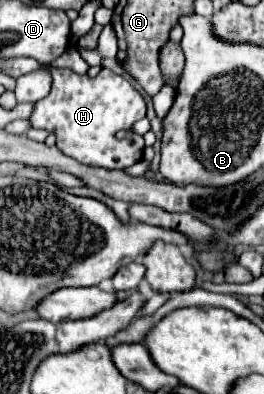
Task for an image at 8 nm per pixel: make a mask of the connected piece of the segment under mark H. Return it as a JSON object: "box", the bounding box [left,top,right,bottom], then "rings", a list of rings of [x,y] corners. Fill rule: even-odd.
{"box":[30,66,146,170],"rings":[[[46,66],[52,72],[52,90],[46,98],[42,98],[40,102],[36,102],[36,108],[32,112],[30,124],[32,128],[44,128],[48,132],[56,134],[56,148],[66,154],[72,156],[74,160],[88,164],[88,166],[100,166],[100,168],[108,168],[108,170],[124,170],[136,162],[142,160],[142,152],[144,152],[144,138],[132,132],[134,122],[138,122],[140,118],[146,116],[146,102],[142,98],[142,94],[124,78],[118,76],[110,70],[102,70],[96,78],[90,76],[80,76],[68,68],[52,68]],[[118,130],[126,130],[126,136],[122,140],[118,140],[114,134]]]}

